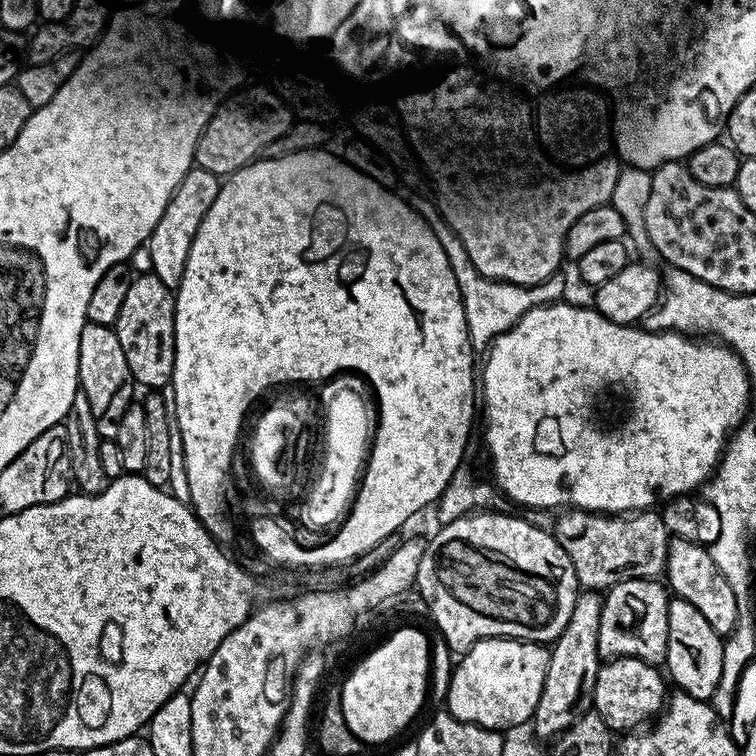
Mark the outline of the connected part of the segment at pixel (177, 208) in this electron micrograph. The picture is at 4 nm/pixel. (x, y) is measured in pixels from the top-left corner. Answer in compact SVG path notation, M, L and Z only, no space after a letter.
M193 166L186 178L182 178L178 190L174 190L166 210L162 210L162 218L158 218L158 226L154 226L146 245L150 250L151 275L156 276L162 286L173 290L179 288L186 270L186 258L190 258L190 246L194 246L194 234L198 234L202 218L206 218L210 206L214 206L220 185L216 176Z

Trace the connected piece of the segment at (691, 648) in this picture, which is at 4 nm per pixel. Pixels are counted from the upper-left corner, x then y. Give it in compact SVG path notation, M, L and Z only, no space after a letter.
M669 599L668 621L670 634L664 664L671 683L673 680L679 691L690 694L694 698L711 701L714 690L722 678L724 640L714 630L714 626L710 626L710 622L702 618L701 612L694 610L694 606L690 606L690 602L685 600Z

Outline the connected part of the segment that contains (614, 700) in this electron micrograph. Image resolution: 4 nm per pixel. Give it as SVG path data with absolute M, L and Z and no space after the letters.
M633 656L605 659L600 665L598 678L594 682L592 708L602 718L602 722L606 722L606 726L612 729L613 733L631 733L655 721L663 712L666 703L664 680L666 684L665 673L657 665L647 664L645 660L639 660Z

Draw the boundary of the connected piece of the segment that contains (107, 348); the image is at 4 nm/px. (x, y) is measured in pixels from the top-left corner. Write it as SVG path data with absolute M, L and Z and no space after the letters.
M85 323L78 338L78 374L79 391L84 392L86 402L90 402L90 414L94 414L94 426L98 426L101 440L115 440L122 414L126 414L126 410L134 403L134 381L130 366L126 366L126 353L118 343L115 327Z

